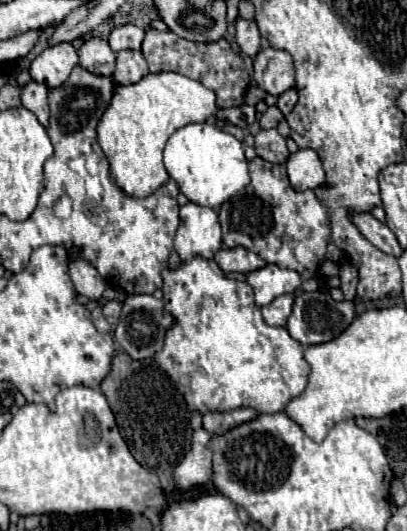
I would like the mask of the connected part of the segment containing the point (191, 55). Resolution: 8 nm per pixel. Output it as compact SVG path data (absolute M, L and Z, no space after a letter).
M147 30L143 38L141 52L149 64L151 74L159 72L177 72L183 76L189 76L193 80L199 80L205 84L205 88L213 90L217 96L217 108L233 108L243 104L245 90L249 86L249 74L245 70L243 58L231 48L231 44L221 38L217 42L207 42L207 44L197 44L179 38L173 32L159 32L159 30Z

